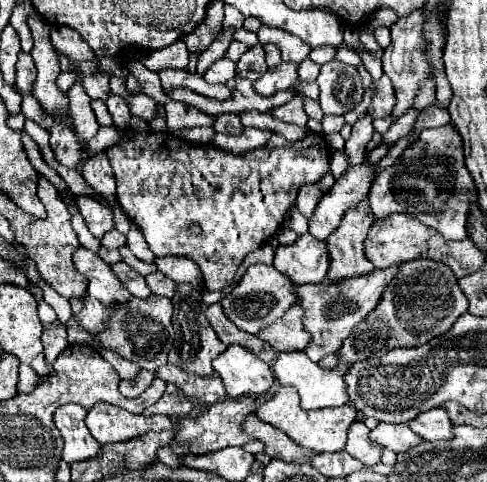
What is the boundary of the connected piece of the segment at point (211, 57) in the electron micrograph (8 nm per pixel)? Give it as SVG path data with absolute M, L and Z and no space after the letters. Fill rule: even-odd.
M228 29L222 31L222 33L215 39L212 44L200 55L199 62L196 67L196 71L200 75L204 75L210 65L217 59L224 56L230 43L233 41L233 35L236 29Z

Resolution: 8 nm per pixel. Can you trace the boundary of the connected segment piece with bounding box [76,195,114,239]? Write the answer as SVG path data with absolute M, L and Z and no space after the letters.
M78 195L76 197L76 205L78 205L82 217L86 219L88 229L92 231L94 237L100 239L102 233L106 233L106 231L110 231L114 227L112 209L110 207L102 207L100 201L90 199L88 195Z

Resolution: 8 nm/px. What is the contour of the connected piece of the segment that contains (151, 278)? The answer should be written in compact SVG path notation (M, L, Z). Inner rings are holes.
M158 271L146 275L146 283L148 283L148 287L150 287L150 291L154 295L164 295L164 297L172 297L174 295L174 285L176 283L172 279L168 279L166 275L158 273Z

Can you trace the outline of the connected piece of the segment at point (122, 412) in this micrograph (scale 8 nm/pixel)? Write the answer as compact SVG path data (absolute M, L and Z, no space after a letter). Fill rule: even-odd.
M96 403L86 417L86 427L96 437L100 445L116 443L116 441L128 441L134 439L146 431L164 431L172 429L172 421L168 415L134 415L126 409L108 405L108 403Z

